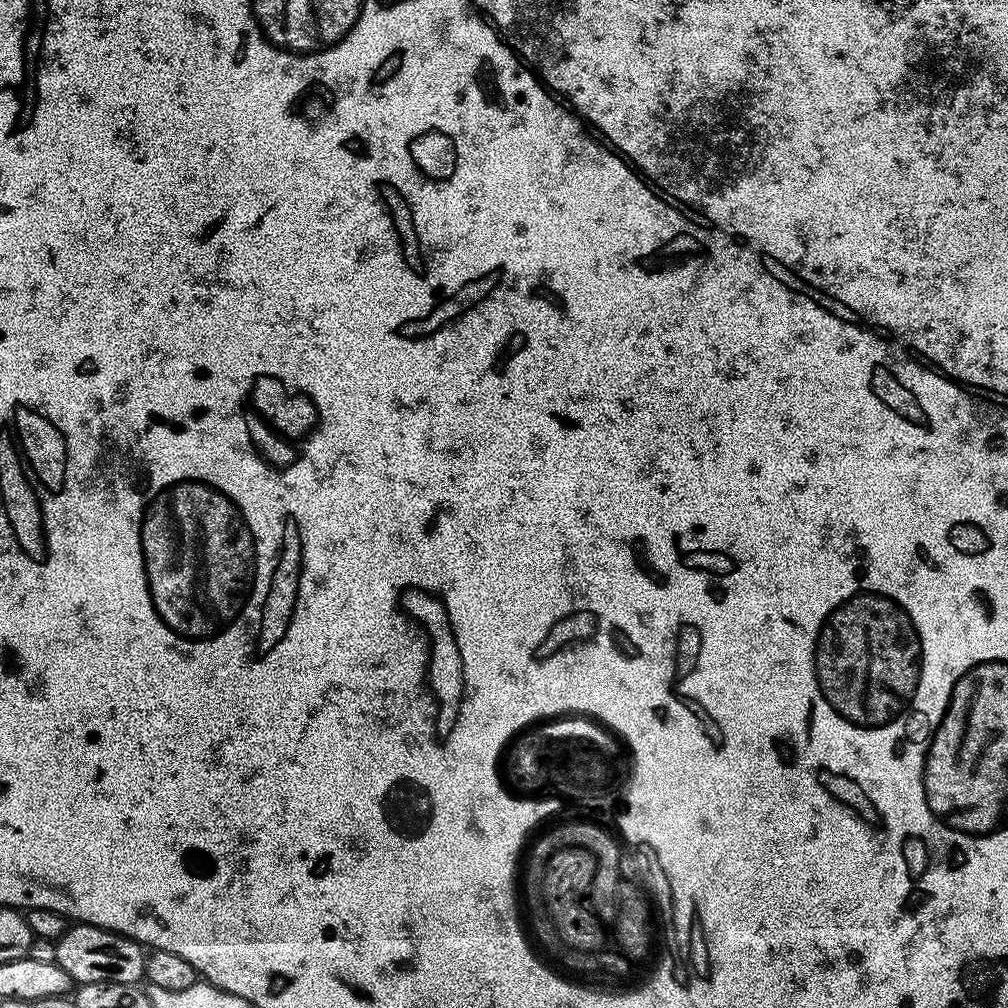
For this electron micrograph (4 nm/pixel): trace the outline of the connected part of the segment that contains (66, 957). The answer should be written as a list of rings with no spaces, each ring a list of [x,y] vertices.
[[[79,922],[73,923],[64,933],[62,938],[56,941],[56,964],[70,974],[70,978],[77,984],[89,984],[90,982],[126,982],[127,984],[140,984],[144,980],[144,961],[146,952],[141,945],[129,936],[119,936],[117,932],[111,932],[98,926],[90,926]]]

